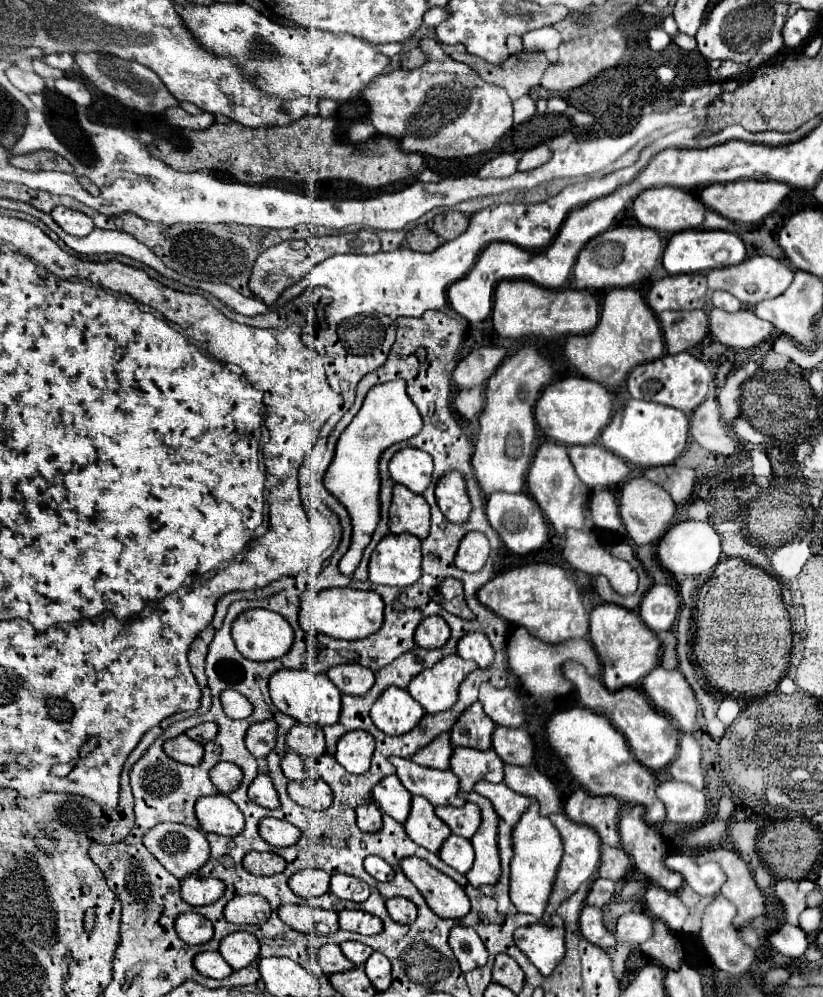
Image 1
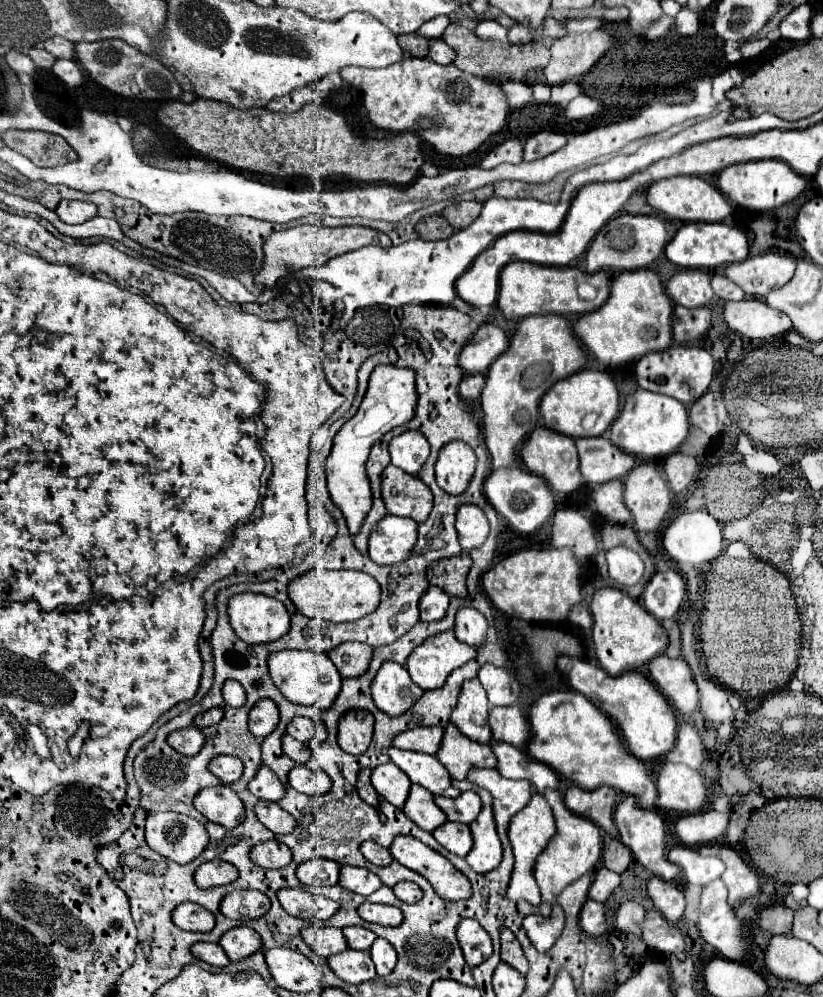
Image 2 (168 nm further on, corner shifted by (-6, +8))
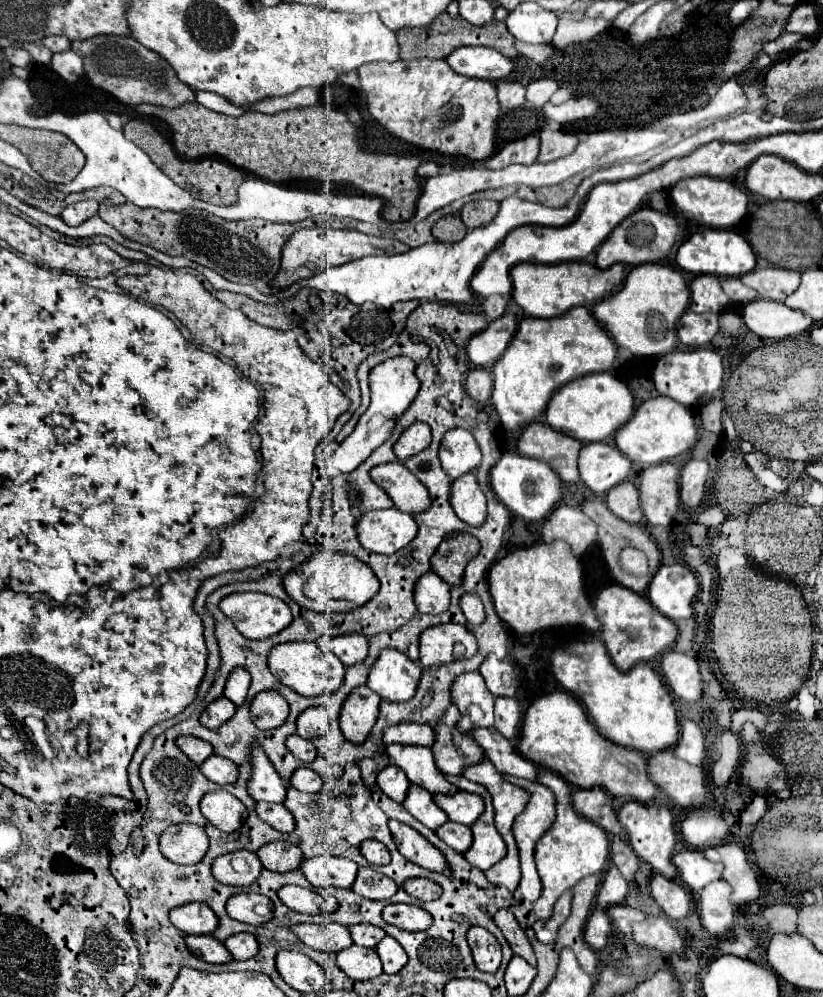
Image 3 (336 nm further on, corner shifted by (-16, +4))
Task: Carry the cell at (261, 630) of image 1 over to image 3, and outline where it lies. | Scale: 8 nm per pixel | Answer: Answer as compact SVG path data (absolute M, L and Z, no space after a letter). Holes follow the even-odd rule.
M234 592L220 600L218 606L238 632L252 640L268 638L292 622L286 602L260 592Z

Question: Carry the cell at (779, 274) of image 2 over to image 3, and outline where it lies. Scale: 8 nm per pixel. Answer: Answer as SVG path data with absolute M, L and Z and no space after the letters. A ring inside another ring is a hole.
M760 268L760 270L752 270L744 276L740 276L740 280L754 288L762 298L768 300L786 300L800 284L800 272L796 270L786 270L786 268Z

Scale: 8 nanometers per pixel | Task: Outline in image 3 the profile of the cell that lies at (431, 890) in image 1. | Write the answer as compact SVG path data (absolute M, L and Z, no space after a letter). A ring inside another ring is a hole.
M390 820L390 832L394 836L394 842L398 846L398 850L404 854L404 858L408 858L410 862L424 866L428 870L434 872L446 872L448 864L446 858L414 828L398 822L398 820Z

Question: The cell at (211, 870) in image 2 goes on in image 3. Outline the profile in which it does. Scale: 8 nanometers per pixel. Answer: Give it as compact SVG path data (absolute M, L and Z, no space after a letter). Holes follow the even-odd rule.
M236 850L222 854L212 864L212 874L218 882L230 886L250 886L262 870L262 862L256 852Z

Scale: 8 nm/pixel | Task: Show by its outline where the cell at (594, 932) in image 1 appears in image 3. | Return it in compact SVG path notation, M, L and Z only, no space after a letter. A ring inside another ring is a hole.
M594 910L592 916L588 918L586 930L584 930L584 940L592 950L602 950L608 942L608 936L612 932L610 918L604 910Z

